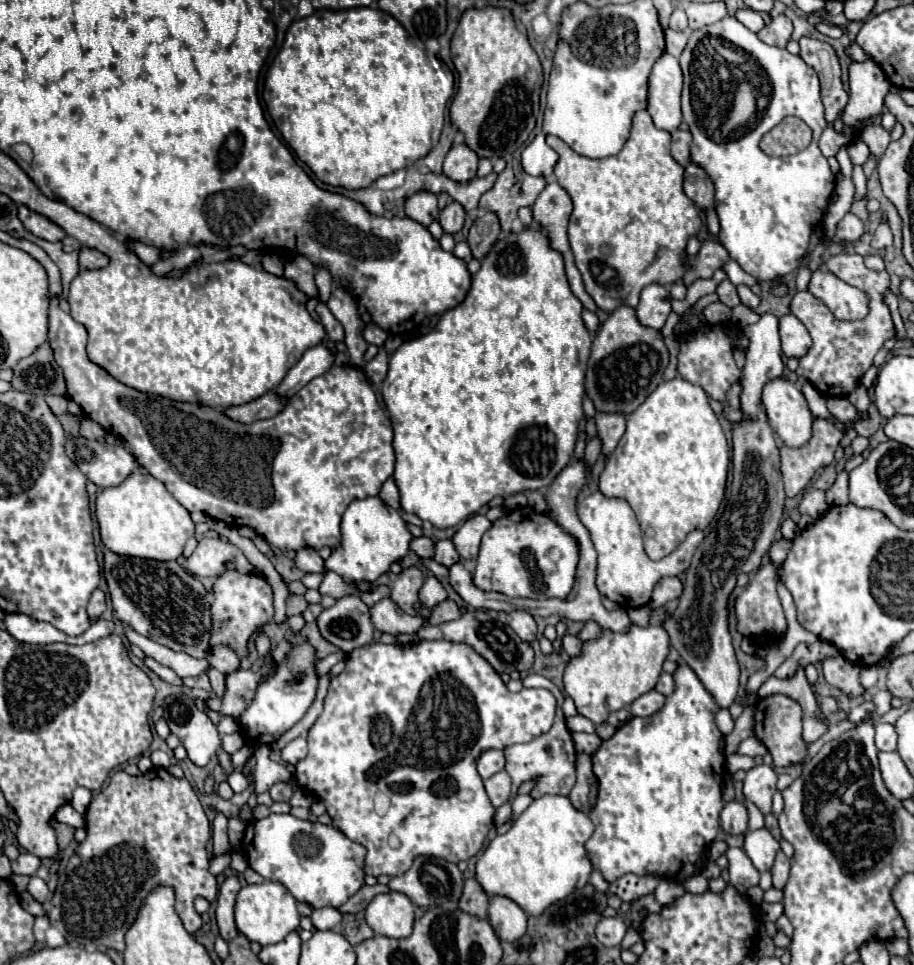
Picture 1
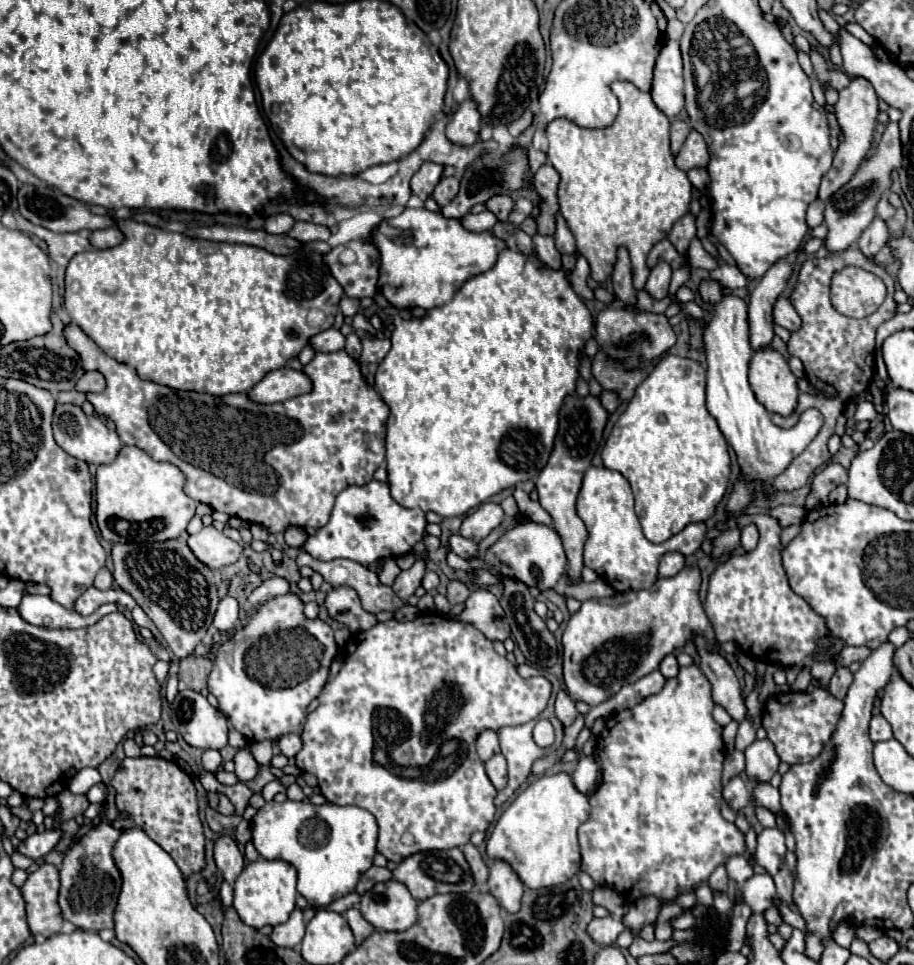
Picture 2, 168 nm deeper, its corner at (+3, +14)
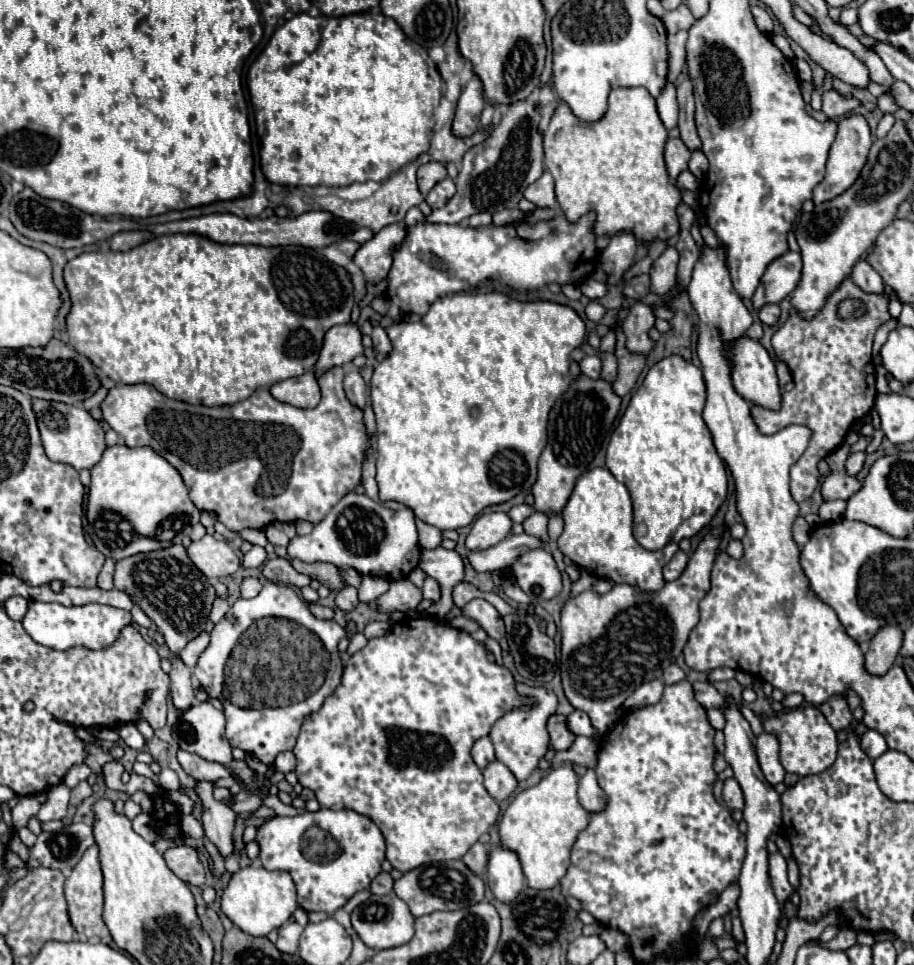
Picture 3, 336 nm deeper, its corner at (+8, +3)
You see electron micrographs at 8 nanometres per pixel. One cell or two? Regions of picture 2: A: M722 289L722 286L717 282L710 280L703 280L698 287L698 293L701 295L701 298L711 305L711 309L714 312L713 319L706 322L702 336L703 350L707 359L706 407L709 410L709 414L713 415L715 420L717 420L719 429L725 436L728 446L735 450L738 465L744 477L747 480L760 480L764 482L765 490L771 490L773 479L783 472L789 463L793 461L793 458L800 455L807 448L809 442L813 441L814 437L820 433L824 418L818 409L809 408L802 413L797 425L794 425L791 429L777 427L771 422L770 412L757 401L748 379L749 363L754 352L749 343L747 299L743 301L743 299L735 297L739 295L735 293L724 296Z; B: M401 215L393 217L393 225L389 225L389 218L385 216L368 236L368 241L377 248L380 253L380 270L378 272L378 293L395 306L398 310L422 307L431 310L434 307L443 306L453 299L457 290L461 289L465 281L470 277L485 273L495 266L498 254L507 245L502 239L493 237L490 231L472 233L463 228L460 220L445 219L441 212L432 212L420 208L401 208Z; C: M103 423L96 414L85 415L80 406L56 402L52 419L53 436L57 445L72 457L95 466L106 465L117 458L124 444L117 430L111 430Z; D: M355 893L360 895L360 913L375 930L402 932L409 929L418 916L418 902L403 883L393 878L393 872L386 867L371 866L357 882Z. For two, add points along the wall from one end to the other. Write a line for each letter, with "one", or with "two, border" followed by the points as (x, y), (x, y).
A: one
B: one
C: one
D: two, border (392, 878), (377, 882), (360, 896)

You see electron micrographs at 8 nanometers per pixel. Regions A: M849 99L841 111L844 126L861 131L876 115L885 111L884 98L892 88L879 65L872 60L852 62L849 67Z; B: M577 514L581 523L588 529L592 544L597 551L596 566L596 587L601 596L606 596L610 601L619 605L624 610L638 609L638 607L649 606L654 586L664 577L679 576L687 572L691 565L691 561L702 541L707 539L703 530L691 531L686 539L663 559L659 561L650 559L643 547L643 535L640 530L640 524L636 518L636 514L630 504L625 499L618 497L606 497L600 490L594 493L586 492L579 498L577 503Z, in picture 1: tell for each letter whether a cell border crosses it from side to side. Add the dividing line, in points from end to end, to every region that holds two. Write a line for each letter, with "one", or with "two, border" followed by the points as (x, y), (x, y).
A: one
B: one

